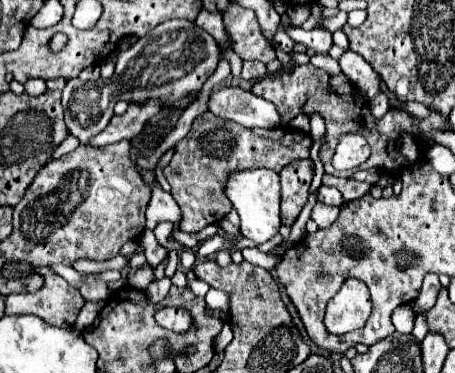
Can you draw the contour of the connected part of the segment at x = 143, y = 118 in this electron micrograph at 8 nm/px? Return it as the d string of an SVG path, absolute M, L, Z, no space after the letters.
M149 100L146 104L130 103L126 112L121 116L112 117L107 128L91 138L91 146L105 146L119 140L133 140L141 134L145 124L161 114L161 100Z

